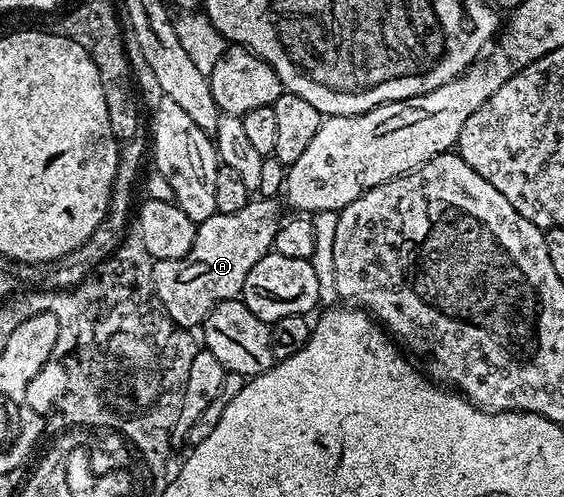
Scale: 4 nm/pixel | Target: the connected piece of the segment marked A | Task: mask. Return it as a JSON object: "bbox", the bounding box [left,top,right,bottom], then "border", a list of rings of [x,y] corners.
{"bbox":[155,197,281,328],"border":[[[255,197],[245,209],[237,209],[237,213],[217,213],[196,226],[193,245],[185,257],[155,260],[155,296],[176,326],[198,328],[218,303],[236,298],[242,292],[249,269],[275,246],[275,234],[281,222],[277,204],[275,199]]]}

